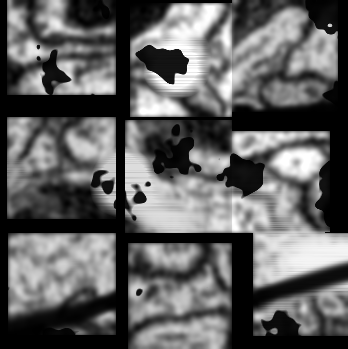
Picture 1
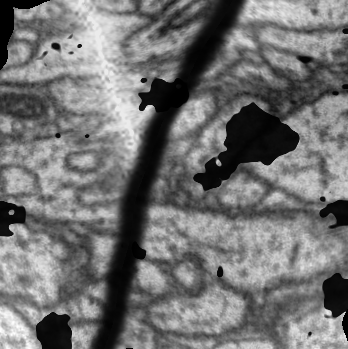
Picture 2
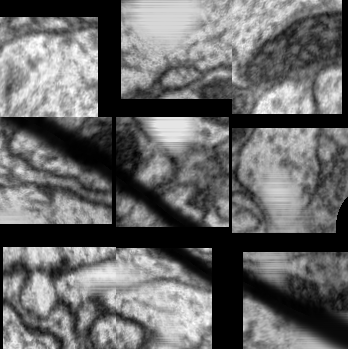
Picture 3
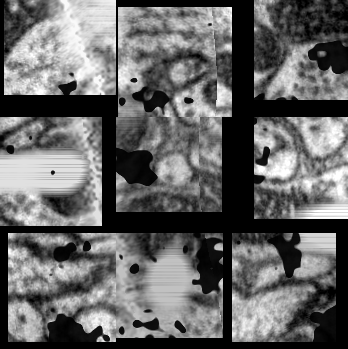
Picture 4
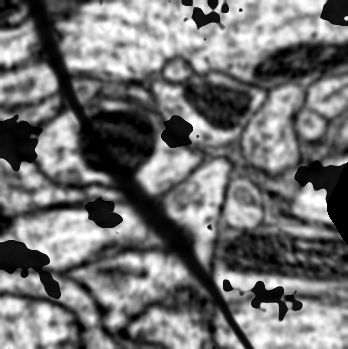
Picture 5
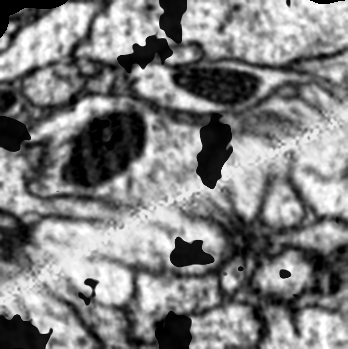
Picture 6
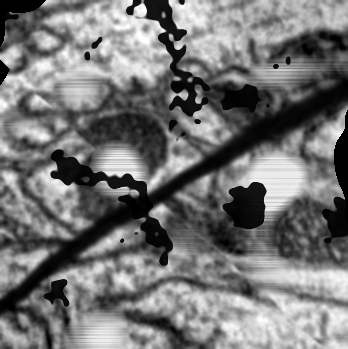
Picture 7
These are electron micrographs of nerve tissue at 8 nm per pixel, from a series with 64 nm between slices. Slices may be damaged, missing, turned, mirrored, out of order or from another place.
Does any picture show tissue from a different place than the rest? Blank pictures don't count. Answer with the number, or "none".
none

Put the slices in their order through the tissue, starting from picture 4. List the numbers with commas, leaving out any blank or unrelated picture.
4, 3, 7, 5, 1, 6, 2

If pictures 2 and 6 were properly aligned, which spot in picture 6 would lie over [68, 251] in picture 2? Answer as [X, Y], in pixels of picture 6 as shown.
[26, 237]

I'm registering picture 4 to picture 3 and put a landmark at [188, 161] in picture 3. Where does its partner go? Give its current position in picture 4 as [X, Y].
[189, 124]

